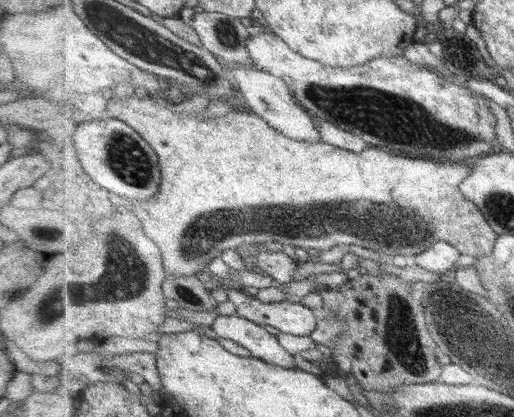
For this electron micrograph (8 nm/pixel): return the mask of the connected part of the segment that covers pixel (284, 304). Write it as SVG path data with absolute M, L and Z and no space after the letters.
M225 290L228 299L236 305L239 316L265 326L271 325L281 333L311 337L317 328L319 313L303 304L289 300L261 303L243 290Z

